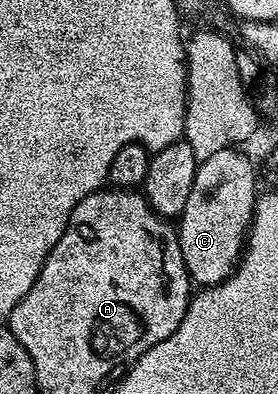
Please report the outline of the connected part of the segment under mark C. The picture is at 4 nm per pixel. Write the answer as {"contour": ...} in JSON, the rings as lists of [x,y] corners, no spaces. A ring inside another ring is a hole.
{"contour":[[[229,148],[197,164],[194,186],[178,218],[179,249],[189,278],[200,287],[217,285],[233,272],[243,253],[255,209],[258,188],[251,161],[237,148]]]}

